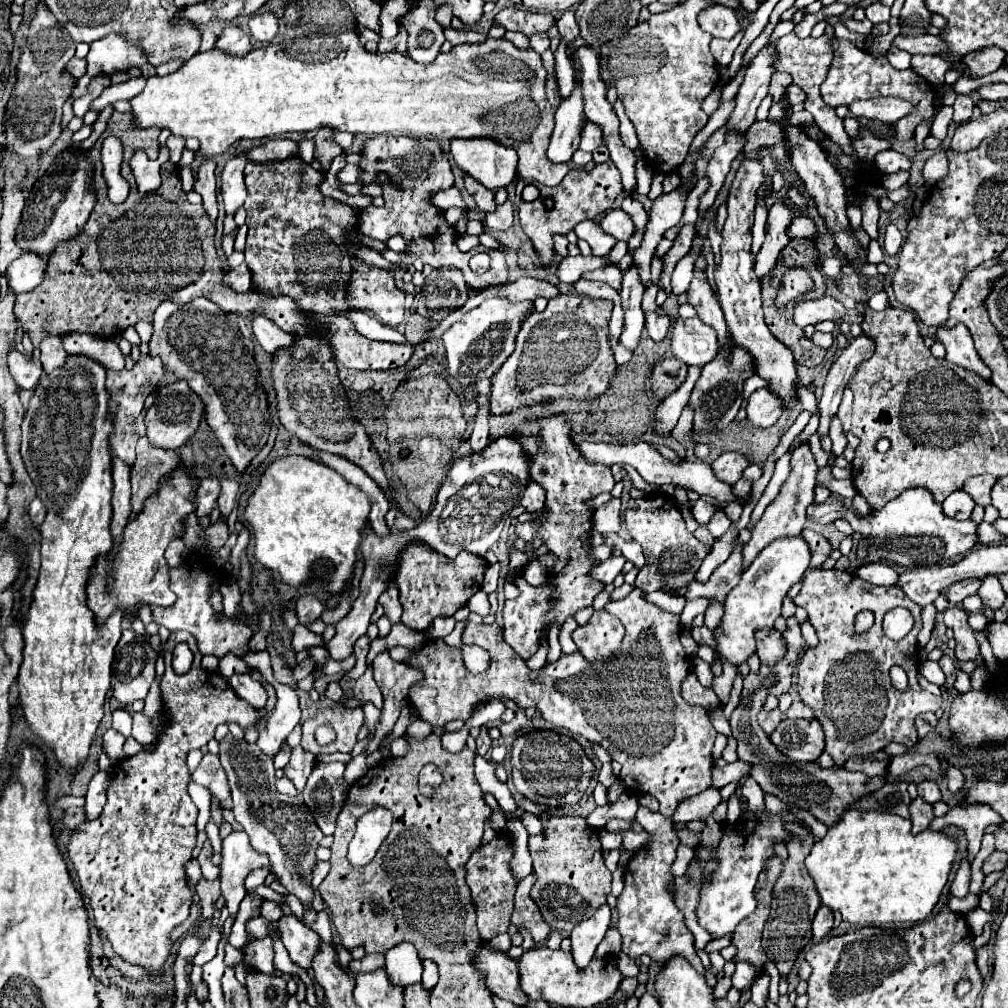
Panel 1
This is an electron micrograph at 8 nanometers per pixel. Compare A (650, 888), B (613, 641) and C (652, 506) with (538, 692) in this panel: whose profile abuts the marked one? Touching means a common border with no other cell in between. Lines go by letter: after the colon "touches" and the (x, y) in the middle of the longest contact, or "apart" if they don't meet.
A: touches (663, 814)
B: touches (614, 651)
C: touches (640, 589)

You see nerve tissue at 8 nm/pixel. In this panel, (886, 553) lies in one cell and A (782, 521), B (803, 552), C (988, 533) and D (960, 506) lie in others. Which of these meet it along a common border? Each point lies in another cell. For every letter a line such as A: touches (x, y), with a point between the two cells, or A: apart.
A: touches (807, 508)
B: apart
C: touches (977, 535)
D: touches (951, 517)

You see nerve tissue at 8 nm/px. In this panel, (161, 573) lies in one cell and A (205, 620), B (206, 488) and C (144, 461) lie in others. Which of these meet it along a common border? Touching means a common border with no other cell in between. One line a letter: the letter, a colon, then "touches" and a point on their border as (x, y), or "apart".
A: touches (171, 591)
B: touches (195, 496)
C: touches (147, 498)

